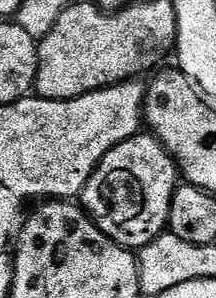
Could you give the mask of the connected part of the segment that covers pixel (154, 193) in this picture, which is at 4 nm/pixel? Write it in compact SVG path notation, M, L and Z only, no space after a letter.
M137 134L126 142L114 146L102 158L102 162L98 162L86 186L80 191L78 204L83 208L89 225L103 239L112 241L120 248L139 250L165 231L170 202L177 187L178 169L172 156L165 151L164 145L151 134Z

